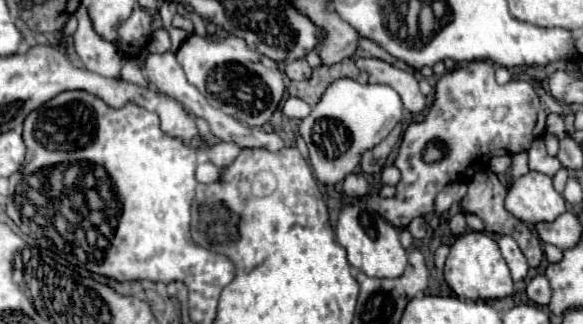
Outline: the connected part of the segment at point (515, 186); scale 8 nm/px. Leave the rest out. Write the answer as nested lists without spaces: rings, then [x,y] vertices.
[[[529,171],[527,175],[513,179],[505,207],[517,219],[531,225],[539,221],[553,221],[567,211],[565,199],[551,185],[551,177],[539,171]]]

